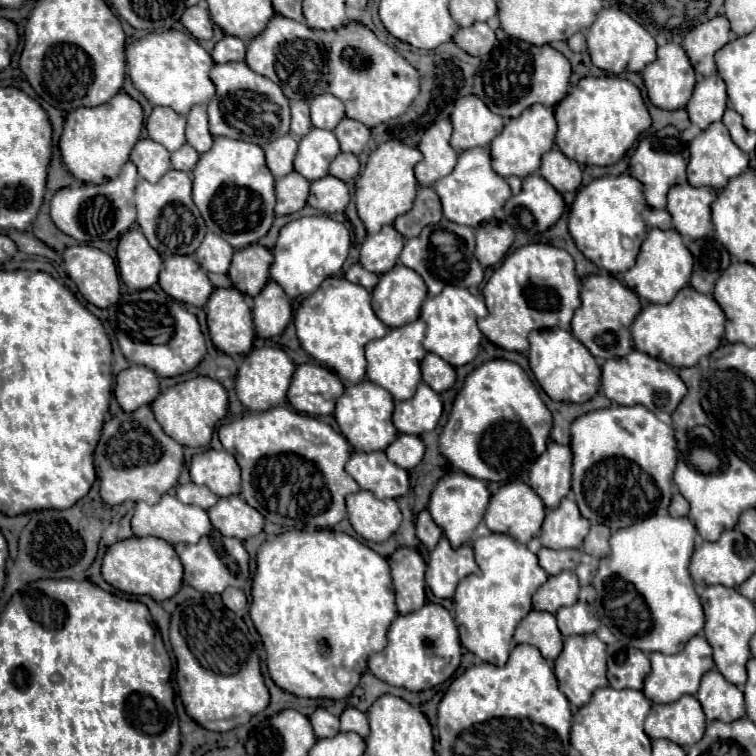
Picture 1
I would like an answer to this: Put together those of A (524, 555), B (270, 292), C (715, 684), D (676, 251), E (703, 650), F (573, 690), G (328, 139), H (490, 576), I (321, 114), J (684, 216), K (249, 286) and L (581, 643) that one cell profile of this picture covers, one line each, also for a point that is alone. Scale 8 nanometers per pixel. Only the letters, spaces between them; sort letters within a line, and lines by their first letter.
A H
B
C
D
E
F L
G
I
J
K

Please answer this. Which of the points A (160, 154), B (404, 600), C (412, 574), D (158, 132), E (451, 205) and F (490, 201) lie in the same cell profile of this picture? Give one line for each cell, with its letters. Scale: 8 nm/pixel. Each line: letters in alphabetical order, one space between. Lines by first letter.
A
B C
D
E F

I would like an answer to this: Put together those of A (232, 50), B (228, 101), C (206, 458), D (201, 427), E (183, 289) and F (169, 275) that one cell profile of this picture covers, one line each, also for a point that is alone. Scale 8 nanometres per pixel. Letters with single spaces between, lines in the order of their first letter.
A
B
C
D
E F

